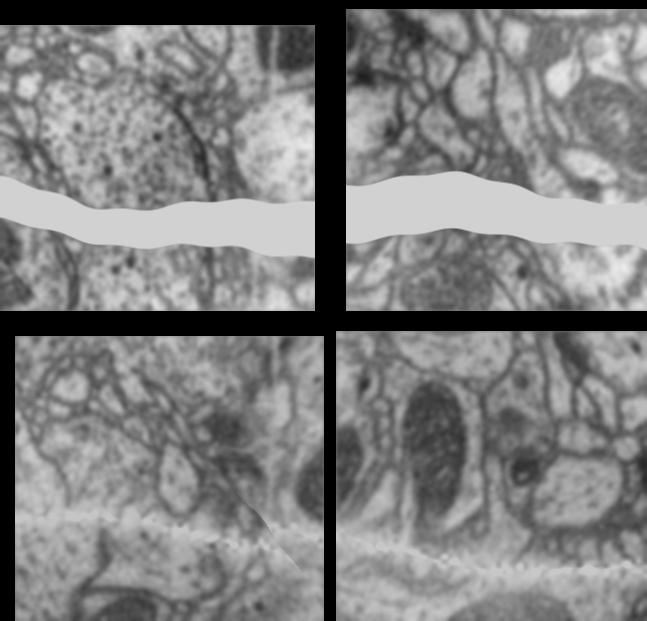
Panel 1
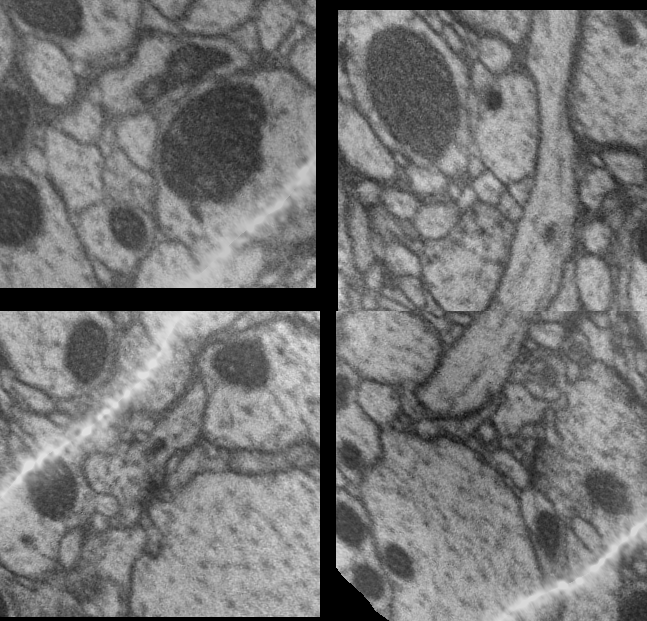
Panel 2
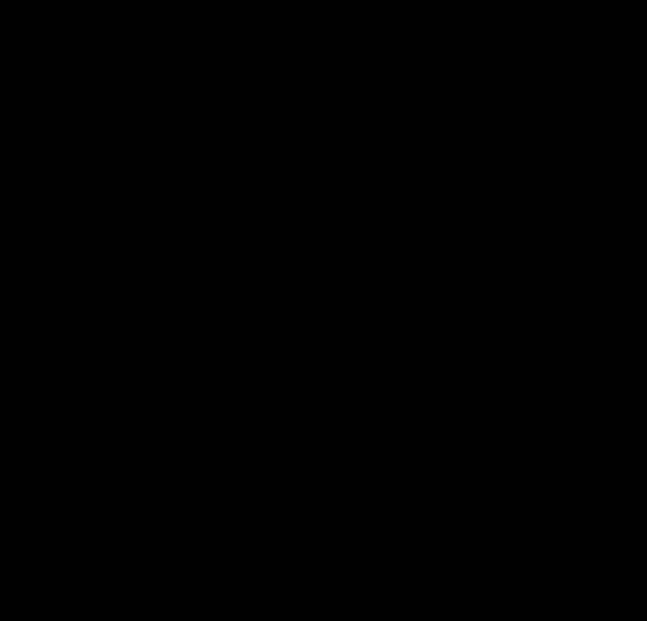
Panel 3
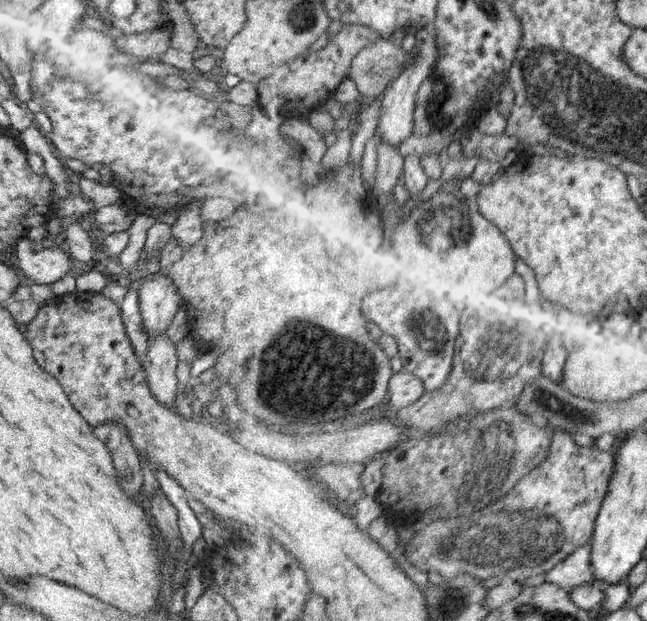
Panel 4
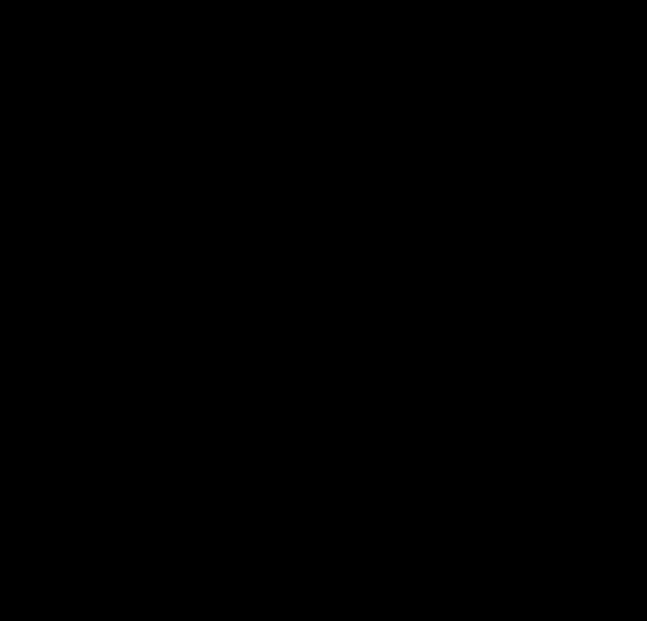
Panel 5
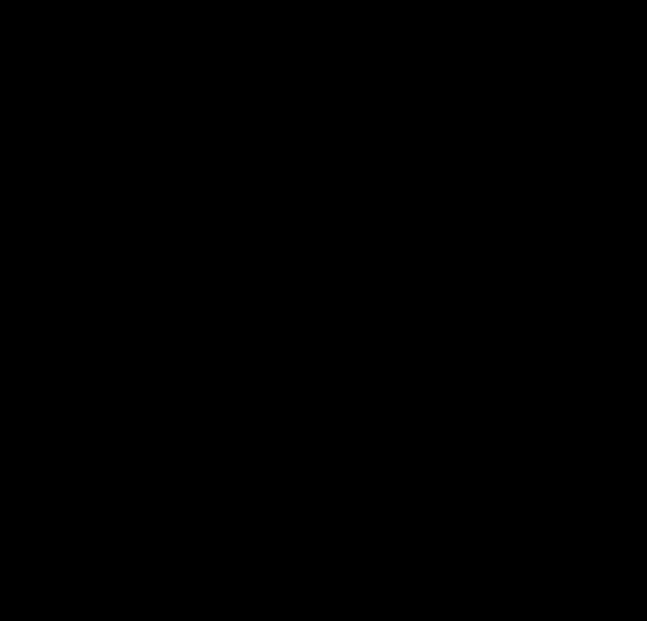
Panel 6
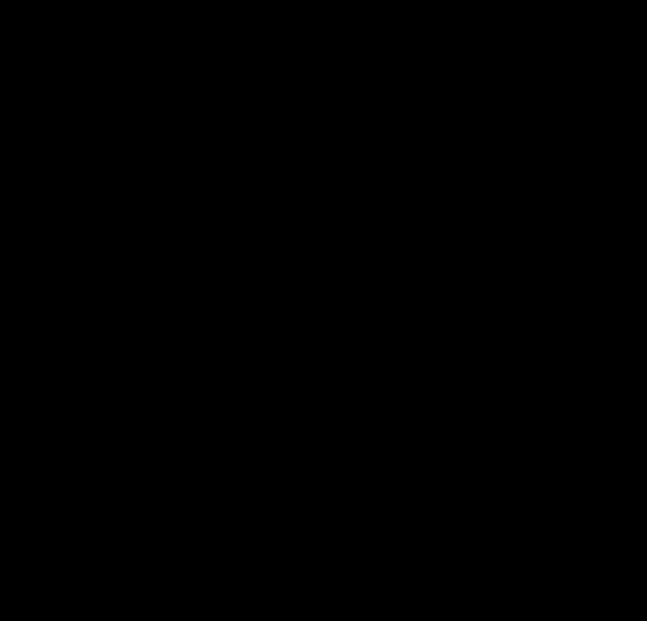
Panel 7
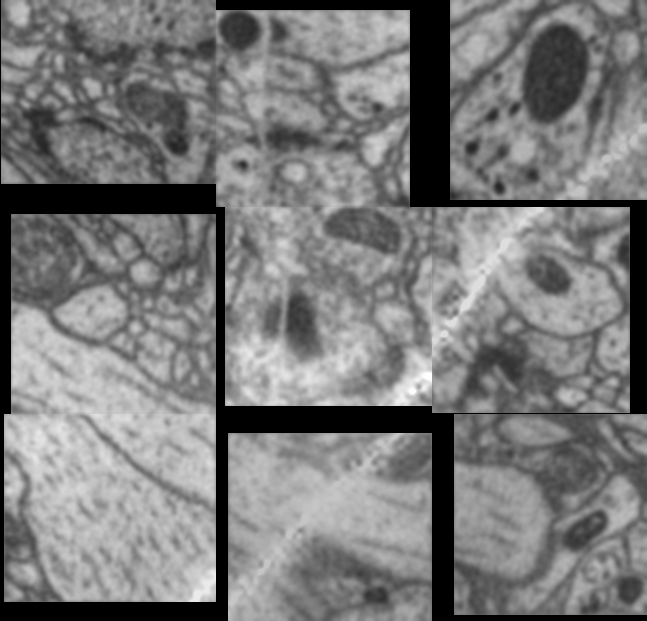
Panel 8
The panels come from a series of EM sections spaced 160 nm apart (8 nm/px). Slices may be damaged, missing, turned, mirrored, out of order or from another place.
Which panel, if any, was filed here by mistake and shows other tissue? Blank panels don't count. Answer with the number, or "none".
2

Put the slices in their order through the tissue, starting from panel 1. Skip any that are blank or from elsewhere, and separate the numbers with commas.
1, 4, 8

